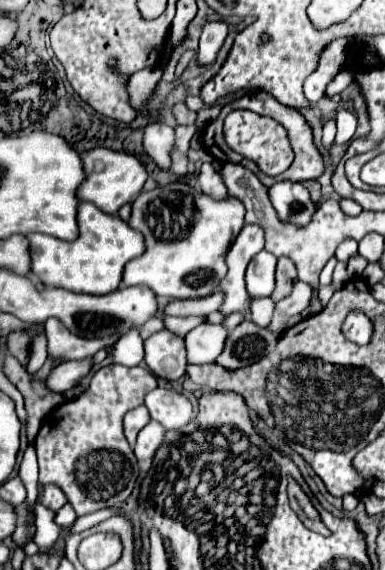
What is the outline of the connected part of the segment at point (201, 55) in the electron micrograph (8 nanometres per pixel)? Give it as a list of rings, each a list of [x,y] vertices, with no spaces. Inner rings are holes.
[[[212,20],[206,22],[200,36],[200,48],[198,48],[198,60],[200,64],[212,64],[216,58],[216,52],[220,50],[222,40],[228,34],[228,24],[224,20]]]

